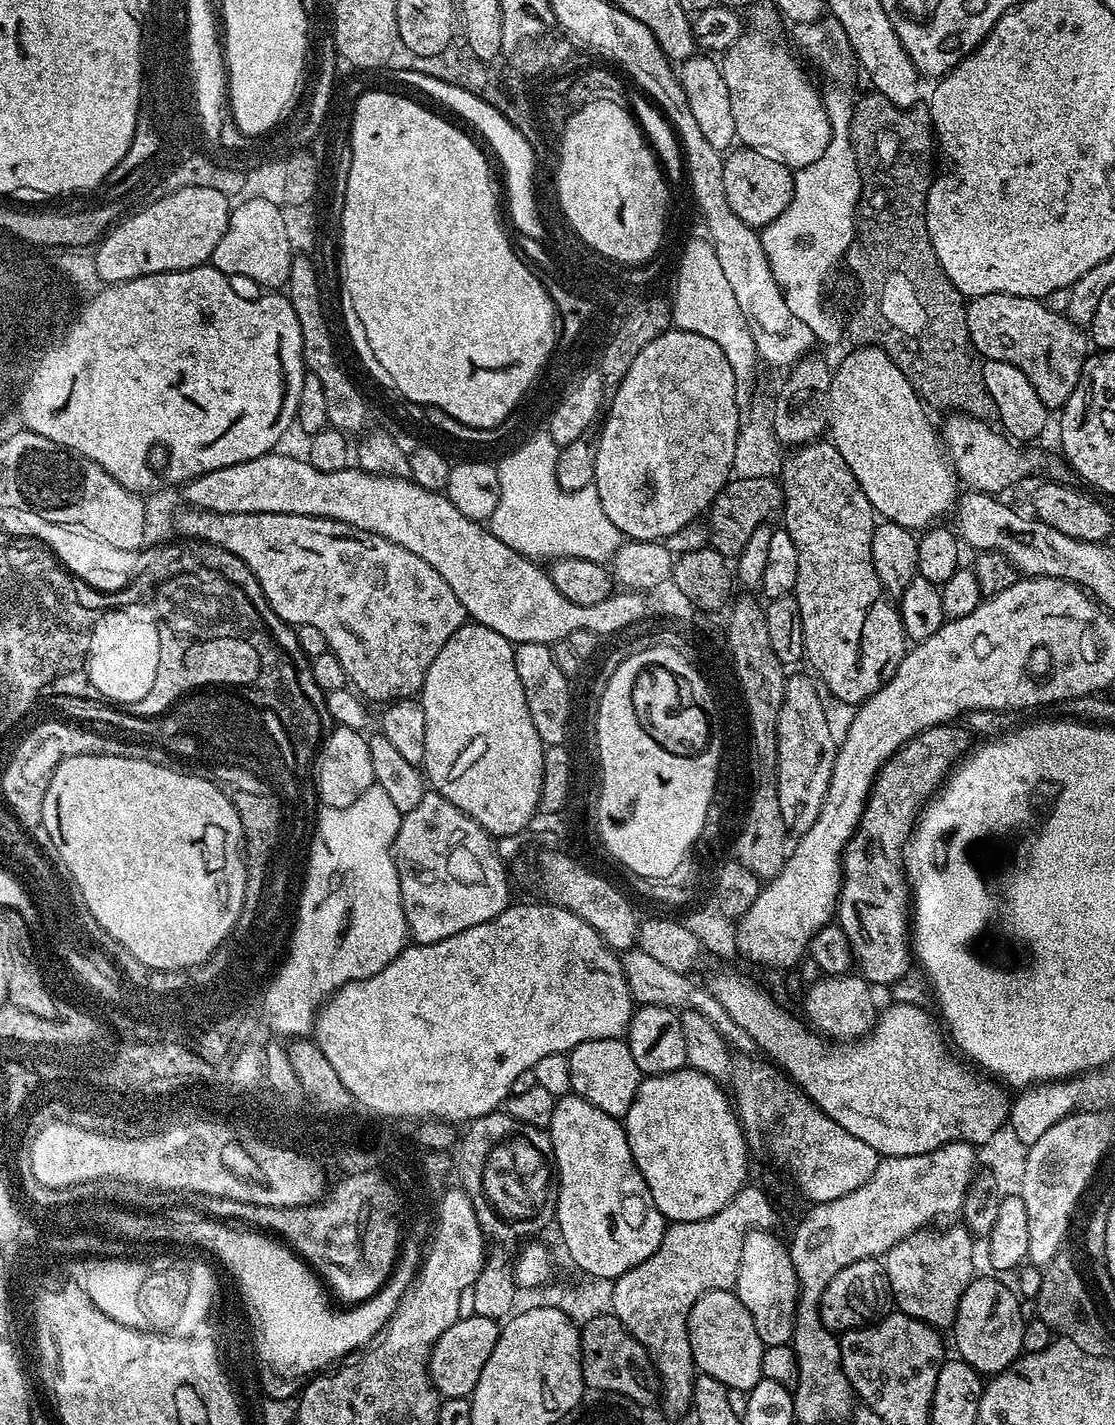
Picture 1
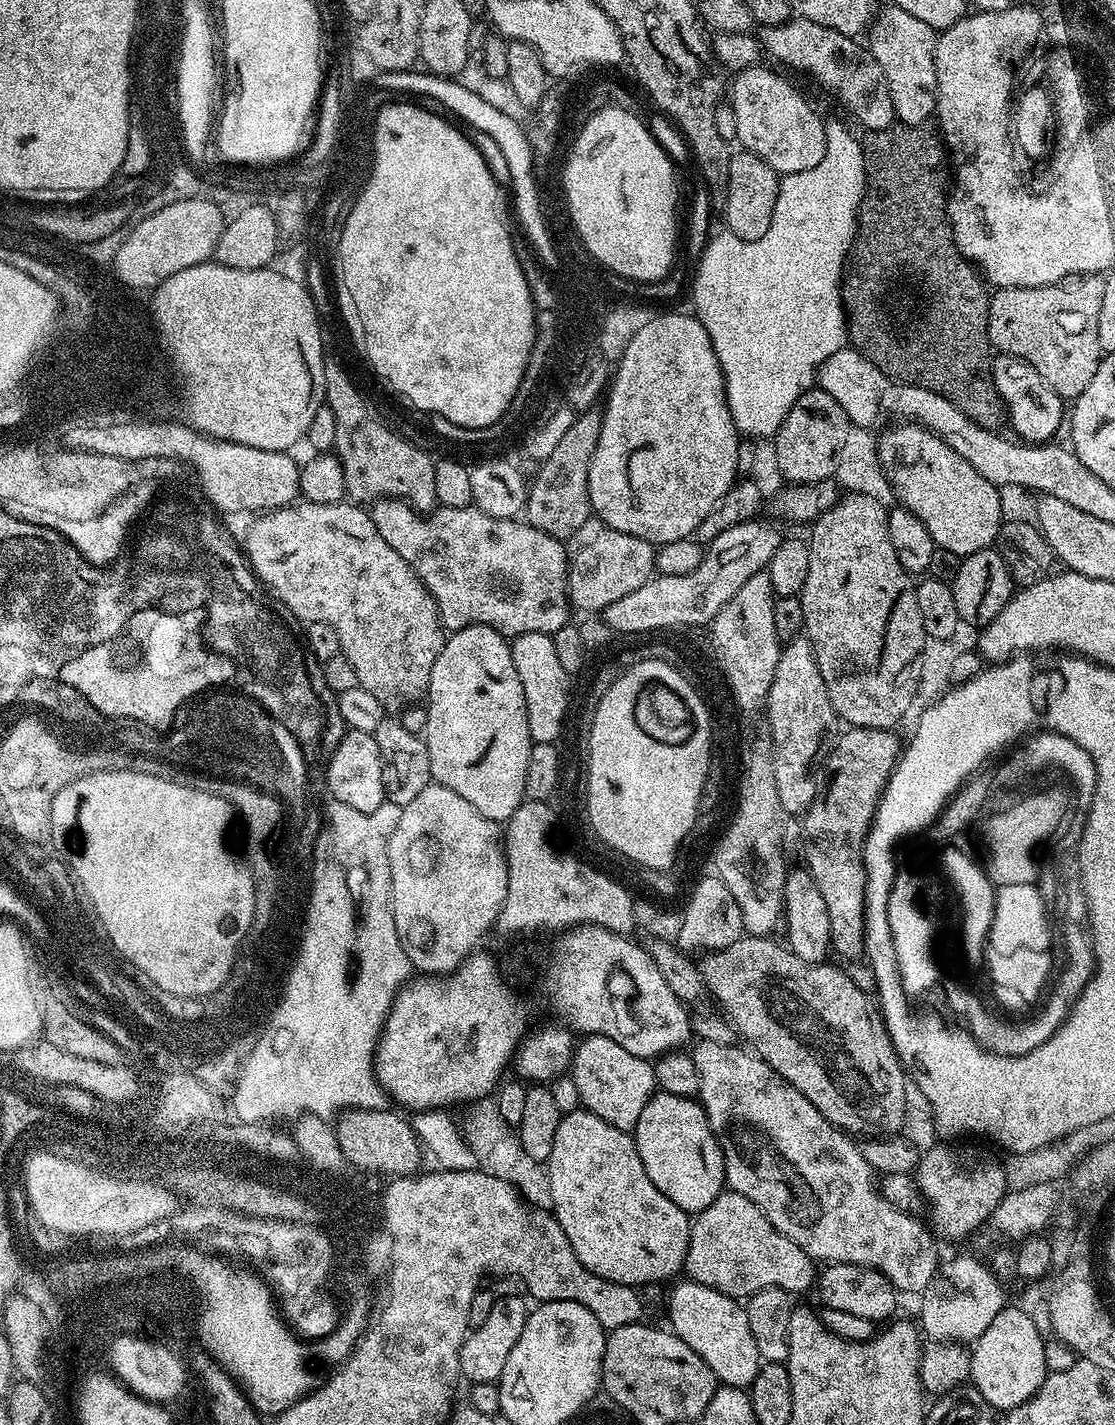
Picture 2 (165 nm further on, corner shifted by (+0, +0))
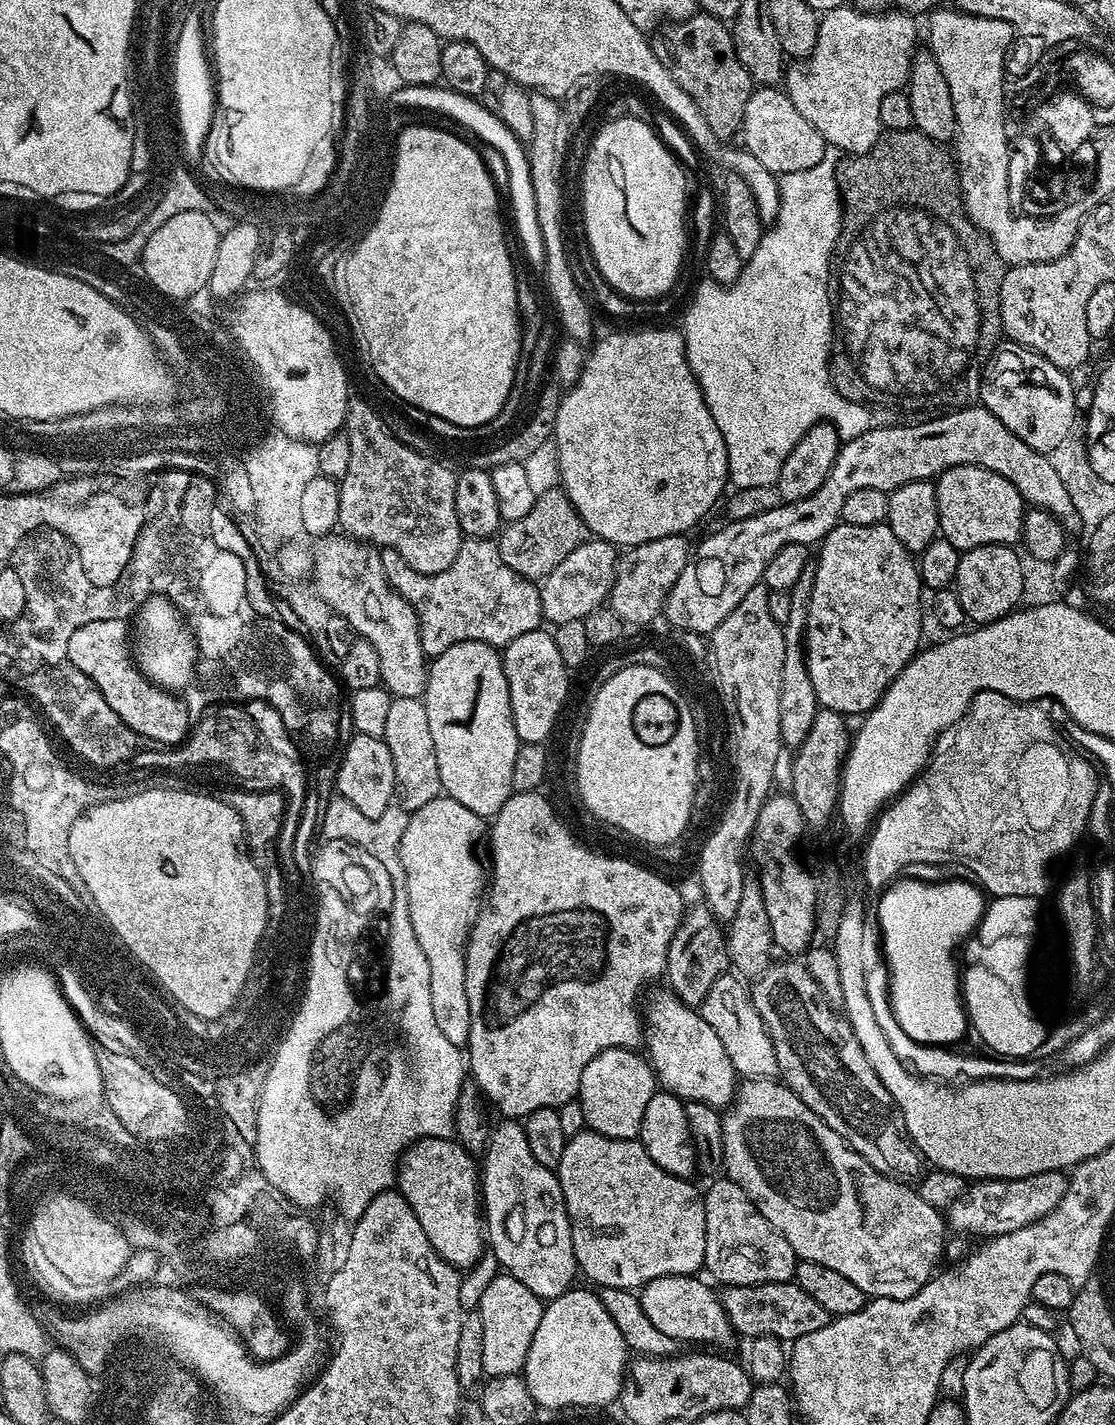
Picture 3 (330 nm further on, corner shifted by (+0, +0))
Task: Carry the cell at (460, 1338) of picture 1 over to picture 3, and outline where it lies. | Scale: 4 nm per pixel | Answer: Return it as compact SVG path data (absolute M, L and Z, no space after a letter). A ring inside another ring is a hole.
M509 1274L496 1276L480 1292L478 1311L482 1318L482 1366L485 1377L523 1373L526 1354L530 1354L530 1342L534 1342L534 1330L542 1322L545 1301L531 1293Z

